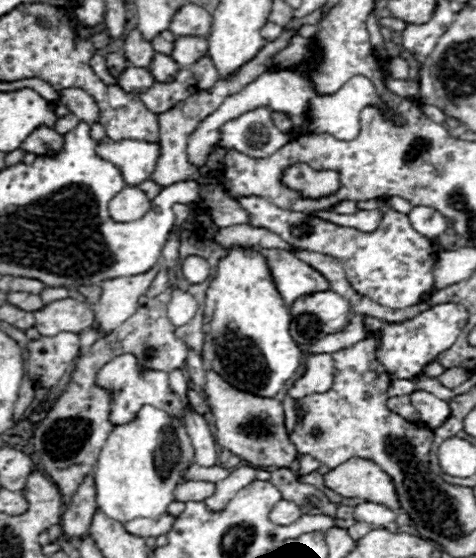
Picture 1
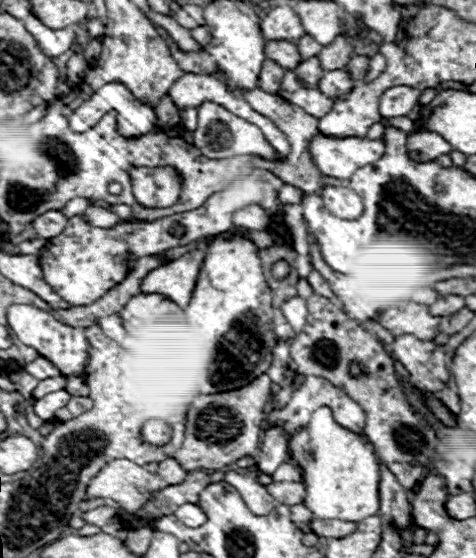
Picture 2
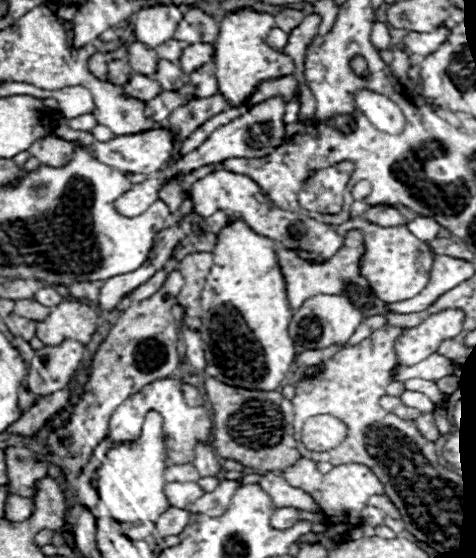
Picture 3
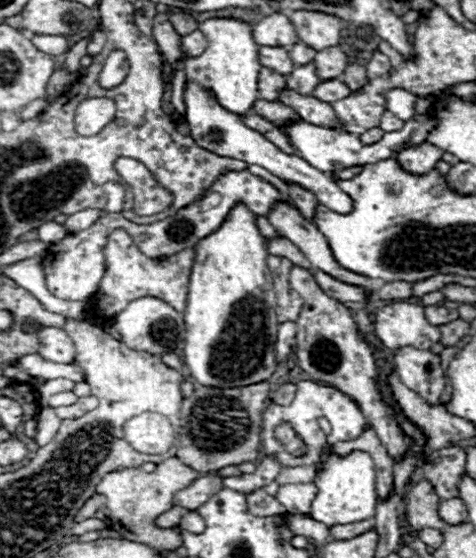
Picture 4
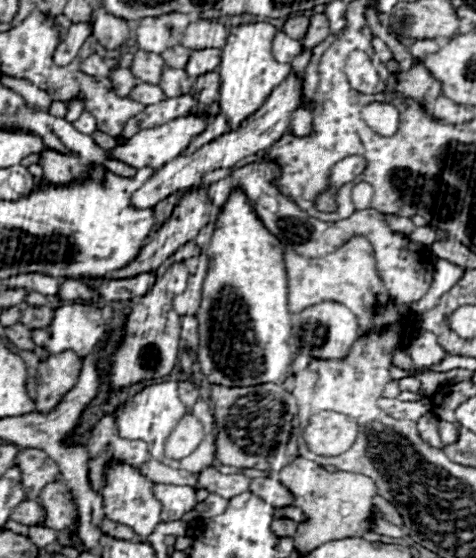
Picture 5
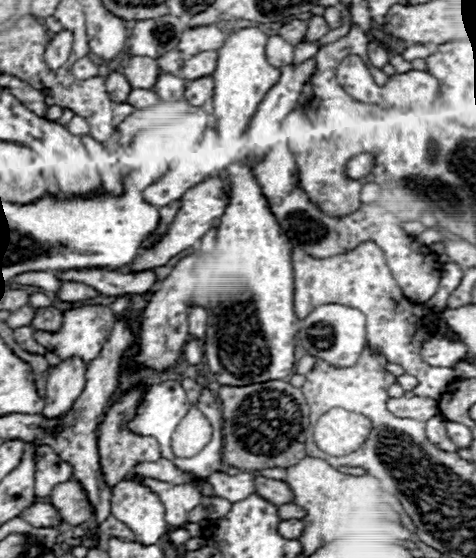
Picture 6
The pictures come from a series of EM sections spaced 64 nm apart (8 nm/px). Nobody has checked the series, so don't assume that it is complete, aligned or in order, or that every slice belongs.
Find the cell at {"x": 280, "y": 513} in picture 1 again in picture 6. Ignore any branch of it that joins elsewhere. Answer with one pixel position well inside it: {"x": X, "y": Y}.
{"x": 292, "y": 529}

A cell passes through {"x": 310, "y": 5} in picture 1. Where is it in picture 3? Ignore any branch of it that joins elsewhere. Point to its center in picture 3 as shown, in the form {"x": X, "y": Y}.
{"x": 326, "y": 9}

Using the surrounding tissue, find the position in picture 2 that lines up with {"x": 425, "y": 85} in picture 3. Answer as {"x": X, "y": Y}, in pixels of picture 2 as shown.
{"x": 50, "y": 85}

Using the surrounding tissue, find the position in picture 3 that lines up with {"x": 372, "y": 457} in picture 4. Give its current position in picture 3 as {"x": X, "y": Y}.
{"x": 103, "y": 457}

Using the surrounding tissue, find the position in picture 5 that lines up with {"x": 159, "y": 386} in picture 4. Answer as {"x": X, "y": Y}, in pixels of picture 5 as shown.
{"x": 316, "y": 386}

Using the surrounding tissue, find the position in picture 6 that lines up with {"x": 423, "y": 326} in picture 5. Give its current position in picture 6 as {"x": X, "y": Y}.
{"x": 430, "y": 325}

